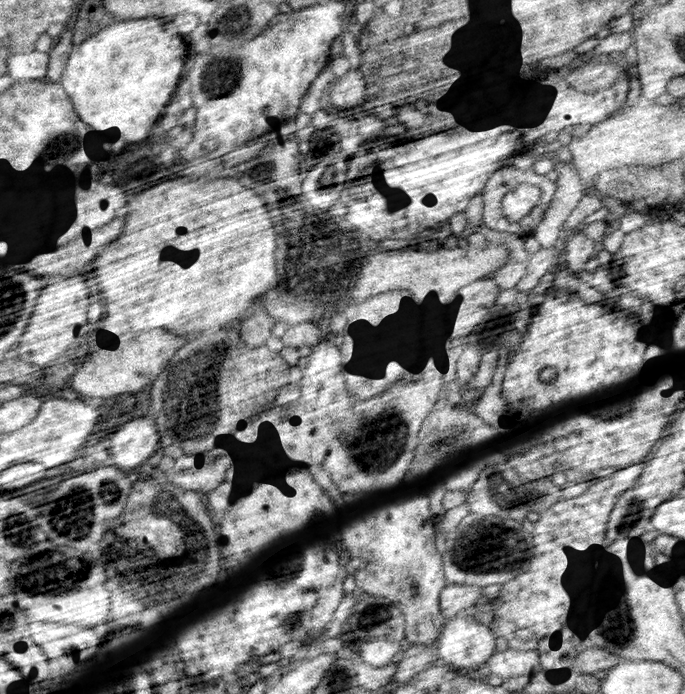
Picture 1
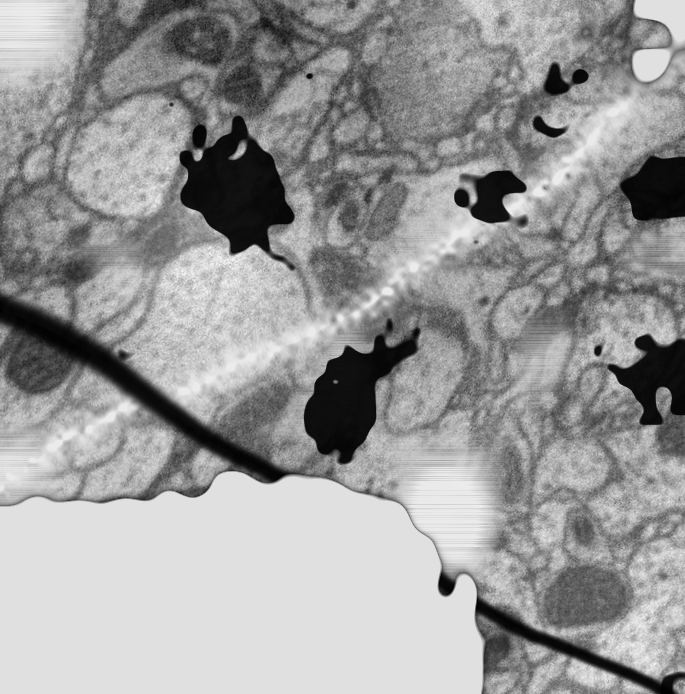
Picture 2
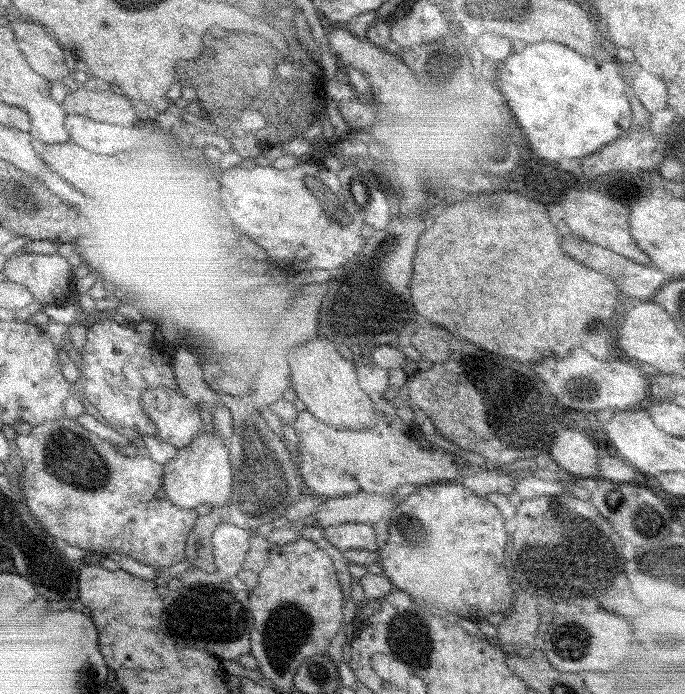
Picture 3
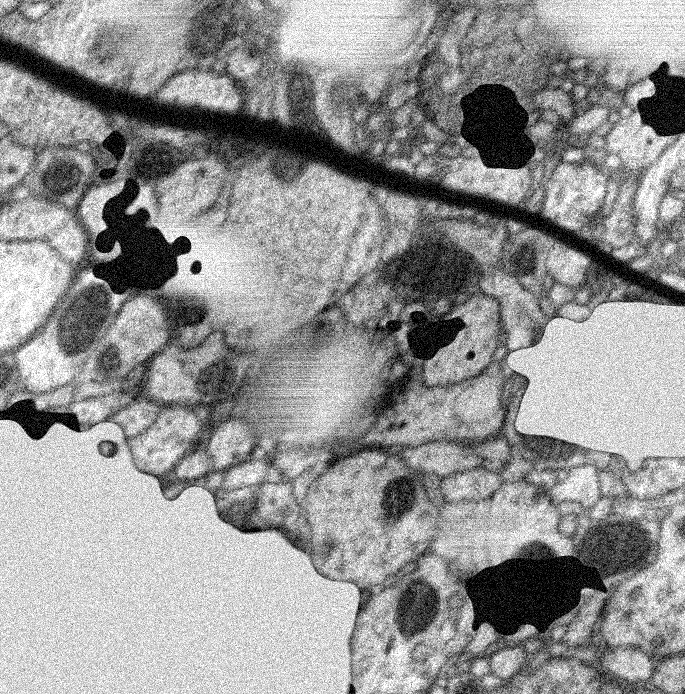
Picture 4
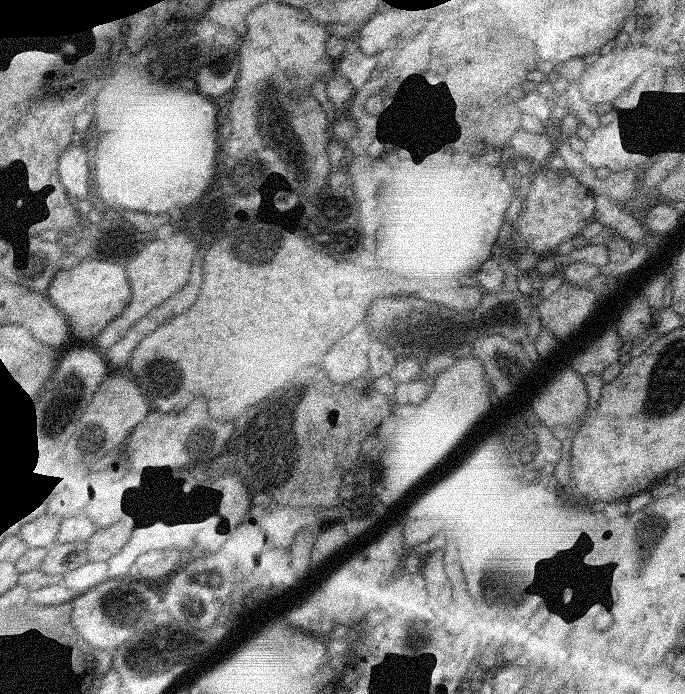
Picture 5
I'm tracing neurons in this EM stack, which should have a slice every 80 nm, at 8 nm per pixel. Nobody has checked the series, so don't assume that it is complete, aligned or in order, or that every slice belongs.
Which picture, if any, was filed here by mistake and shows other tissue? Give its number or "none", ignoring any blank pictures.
none

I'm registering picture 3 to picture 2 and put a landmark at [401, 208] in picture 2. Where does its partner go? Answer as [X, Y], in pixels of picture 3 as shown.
[311, 201]

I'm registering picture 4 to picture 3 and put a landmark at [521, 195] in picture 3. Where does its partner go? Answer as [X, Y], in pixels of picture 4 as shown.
[256, 157]

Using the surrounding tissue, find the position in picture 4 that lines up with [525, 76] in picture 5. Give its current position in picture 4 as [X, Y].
[551, 68]

